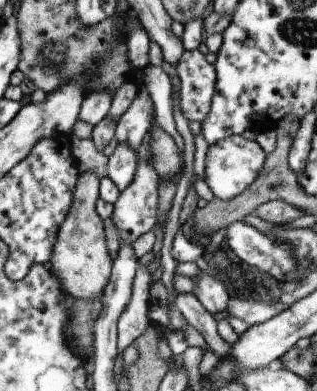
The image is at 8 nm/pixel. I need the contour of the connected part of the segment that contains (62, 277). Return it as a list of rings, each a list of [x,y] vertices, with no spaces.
[[[96,172],[82,173],[79,185],[74,191],[72,208],[60,229],[58,242],[50,258],[51,272],[60,280],[73,301],[102,299],[110,281],[110,272],[113,270],[114,259],[108,250],[105,220],[96,208],[101,198],[100,189],[101,179]]]

